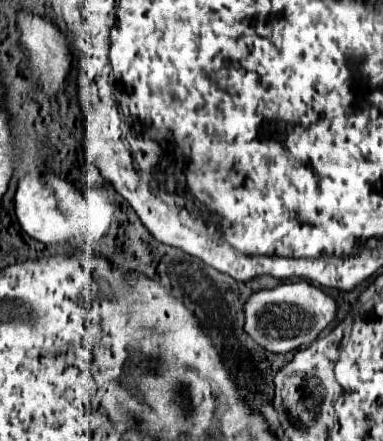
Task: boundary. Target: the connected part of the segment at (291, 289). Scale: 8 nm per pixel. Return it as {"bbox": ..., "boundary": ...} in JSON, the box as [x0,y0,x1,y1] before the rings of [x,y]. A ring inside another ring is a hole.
{"bbox":[245,281,337,353],"boundary":[[[307,281],[283,283],[275,289],[257,291],[245,303],[245,331],[261,347],[273,353],[289,353],[303,345],[311,345],[321,331],[335,321],[337,303],[331,295]]]}

